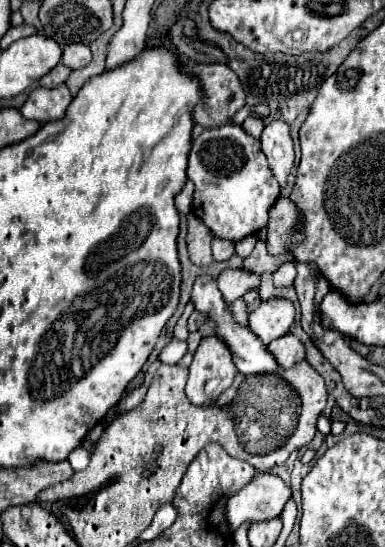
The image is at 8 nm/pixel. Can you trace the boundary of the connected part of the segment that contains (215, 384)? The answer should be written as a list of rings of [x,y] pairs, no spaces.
[[[216,335],[202,339],[194,353],[186,383],[186,395],[190,403],[192,405],[214,403],[232,385],[234,375],[236,367],[226,343]]]

